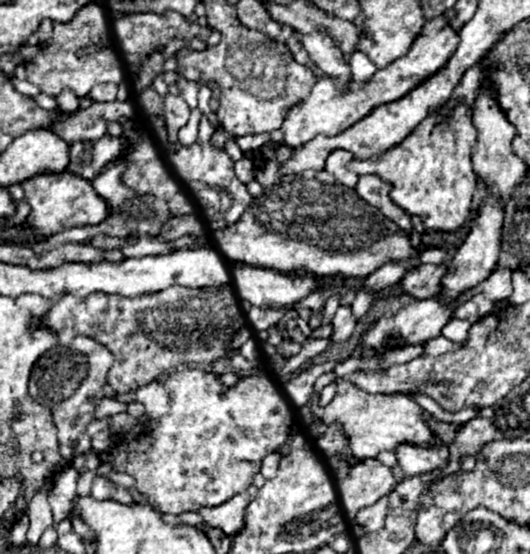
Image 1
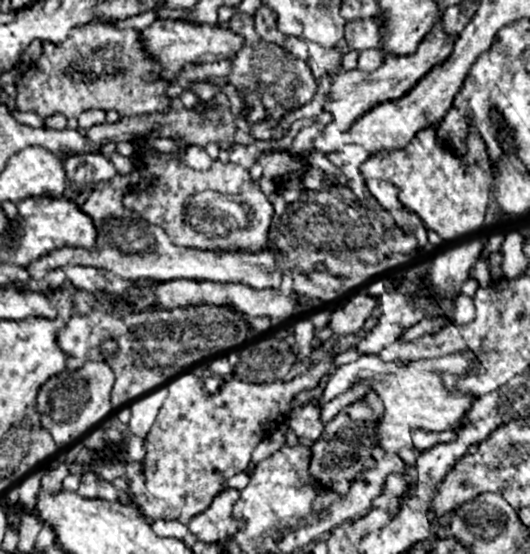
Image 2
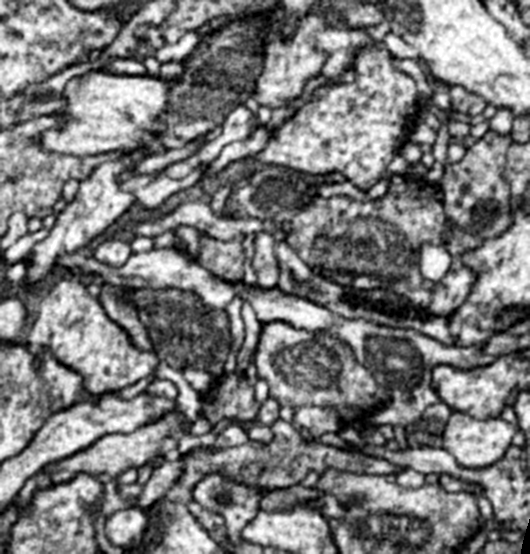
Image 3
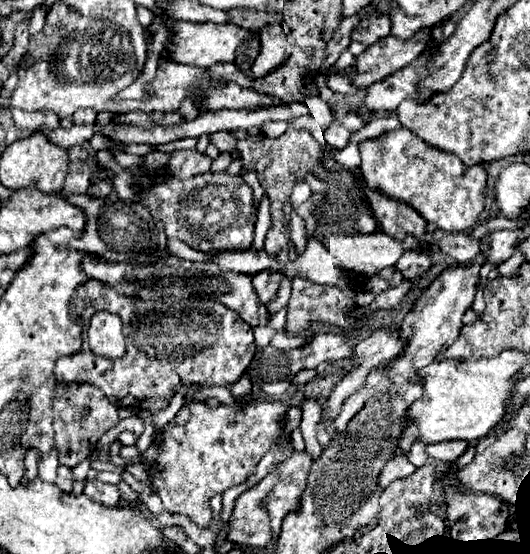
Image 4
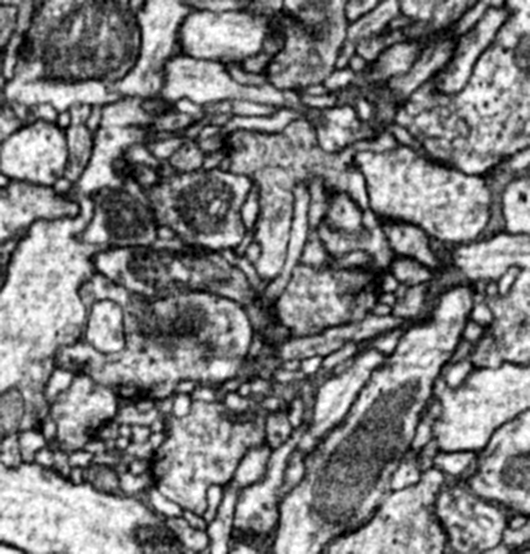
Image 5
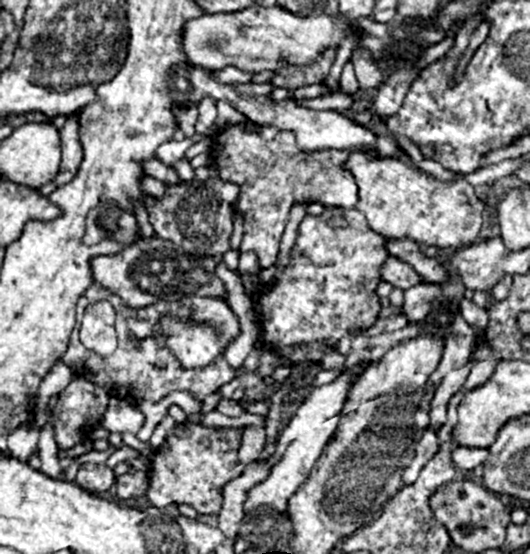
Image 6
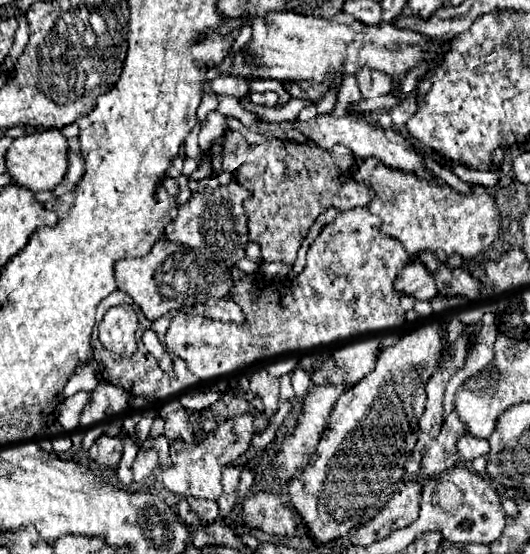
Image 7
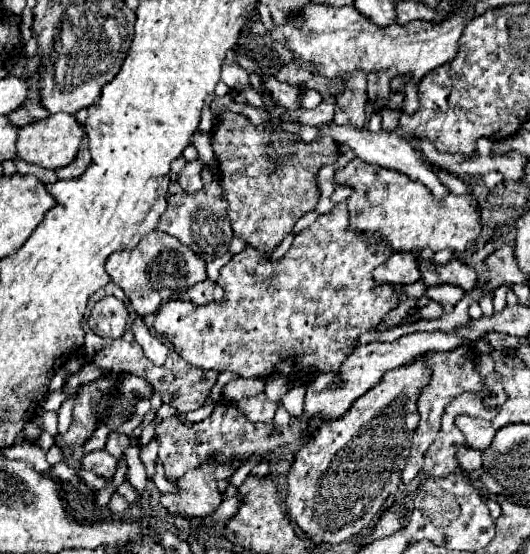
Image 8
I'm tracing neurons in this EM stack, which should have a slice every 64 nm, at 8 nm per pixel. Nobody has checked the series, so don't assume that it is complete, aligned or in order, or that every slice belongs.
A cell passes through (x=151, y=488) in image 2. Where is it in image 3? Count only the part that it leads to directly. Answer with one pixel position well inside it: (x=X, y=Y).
(x=356, y=129)

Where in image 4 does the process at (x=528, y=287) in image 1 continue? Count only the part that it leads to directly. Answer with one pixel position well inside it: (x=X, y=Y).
(x=509, y=269)

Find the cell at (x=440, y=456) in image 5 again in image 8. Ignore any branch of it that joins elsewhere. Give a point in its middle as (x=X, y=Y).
(x=470, y=460)

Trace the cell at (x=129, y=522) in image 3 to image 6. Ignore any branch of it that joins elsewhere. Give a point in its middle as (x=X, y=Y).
(x=358, y=4)

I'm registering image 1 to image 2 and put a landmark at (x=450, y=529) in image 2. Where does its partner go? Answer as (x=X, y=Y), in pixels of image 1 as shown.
(x=444, y=549)

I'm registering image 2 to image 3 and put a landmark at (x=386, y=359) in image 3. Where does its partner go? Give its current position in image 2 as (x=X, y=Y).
(x=139, y=238)

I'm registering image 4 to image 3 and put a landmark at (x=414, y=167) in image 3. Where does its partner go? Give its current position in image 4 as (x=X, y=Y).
(x=141, y=422)

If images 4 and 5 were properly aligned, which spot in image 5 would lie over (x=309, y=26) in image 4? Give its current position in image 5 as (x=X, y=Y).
(x=311, y=36)

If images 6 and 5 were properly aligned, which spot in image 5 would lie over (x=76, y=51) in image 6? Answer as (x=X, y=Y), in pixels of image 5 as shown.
(x=84, y=48)

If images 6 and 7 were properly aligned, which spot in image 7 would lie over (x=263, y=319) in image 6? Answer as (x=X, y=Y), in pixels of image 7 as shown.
(x=284, y=330)

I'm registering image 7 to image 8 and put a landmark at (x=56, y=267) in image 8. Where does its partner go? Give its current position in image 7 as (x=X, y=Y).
(x=67, y=274)

